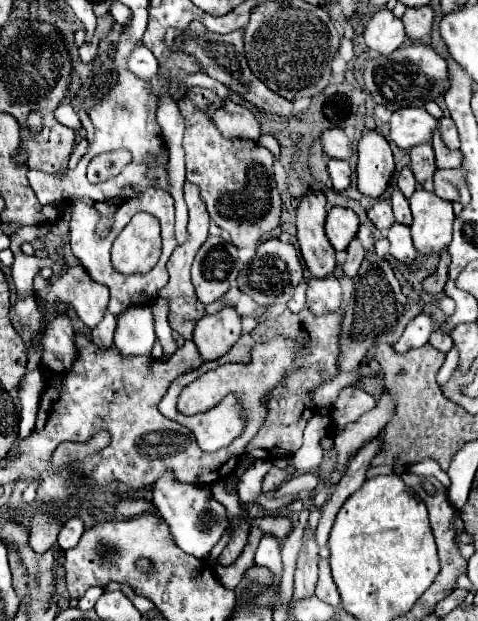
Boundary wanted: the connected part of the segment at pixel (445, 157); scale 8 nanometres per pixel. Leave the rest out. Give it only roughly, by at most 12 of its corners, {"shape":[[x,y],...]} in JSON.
{"shape":[[437,130],[433,150],[437,168],[459,168],[461,152],[451,152],[443,144]]}

